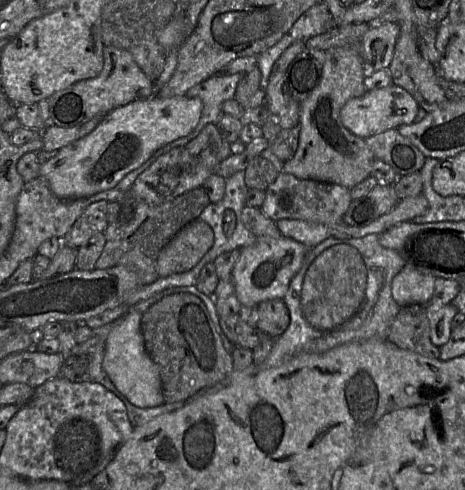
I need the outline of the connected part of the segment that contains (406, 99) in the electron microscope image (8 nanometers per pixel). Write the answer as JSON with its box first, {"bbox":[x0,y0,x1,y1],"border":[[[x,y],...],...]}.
{"bbox":[340,85,418,139],"border":[[[390,85],[385,88],[366,91],[363,96],[348,100],[340,111],[343,126],[357,137],[366,139],[401,125],[414,122],[418,114],[417,101],[403,88]]]}

